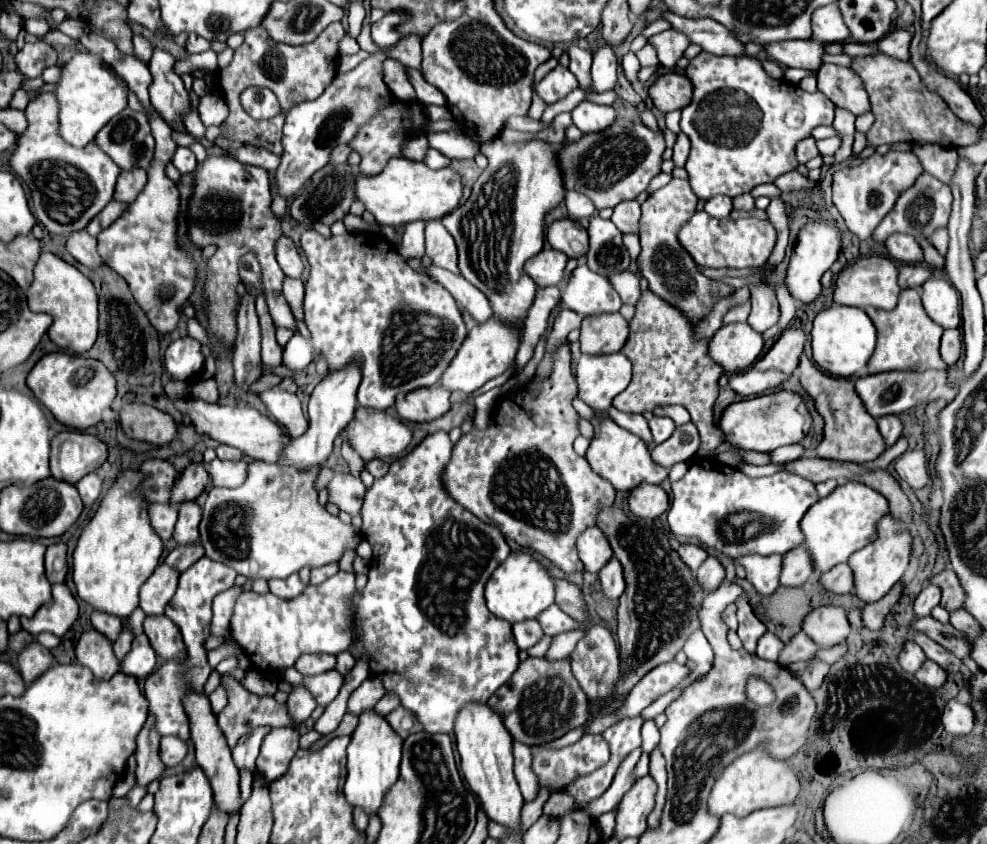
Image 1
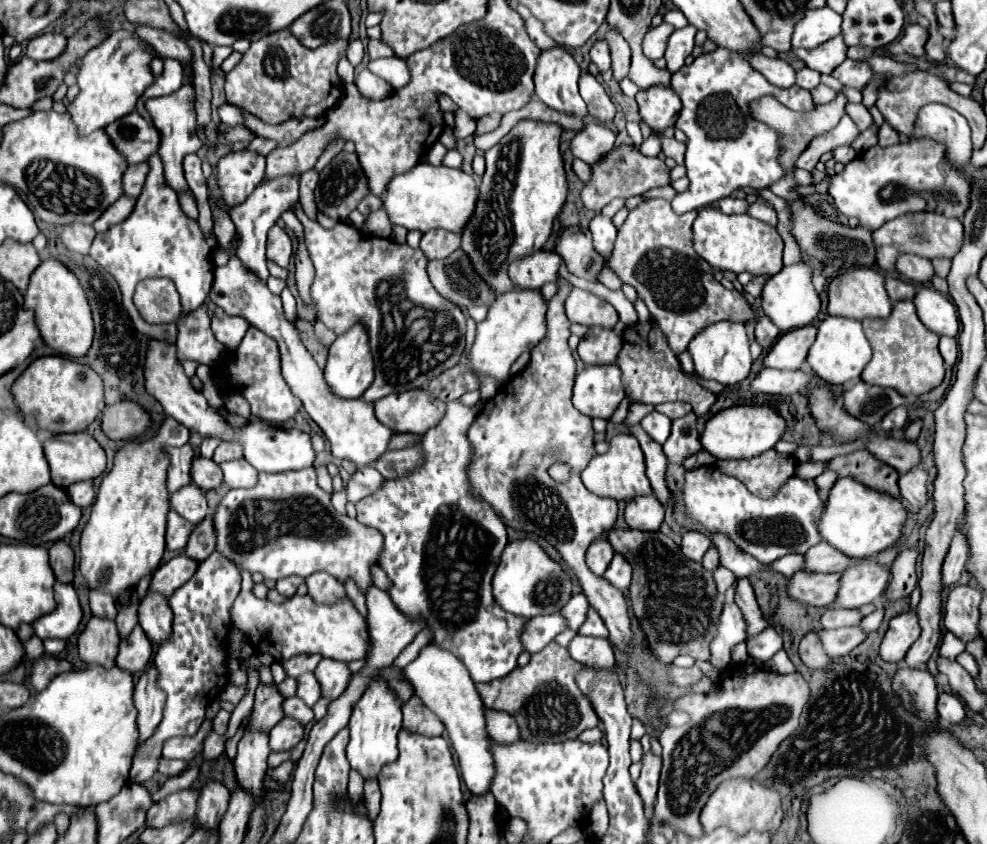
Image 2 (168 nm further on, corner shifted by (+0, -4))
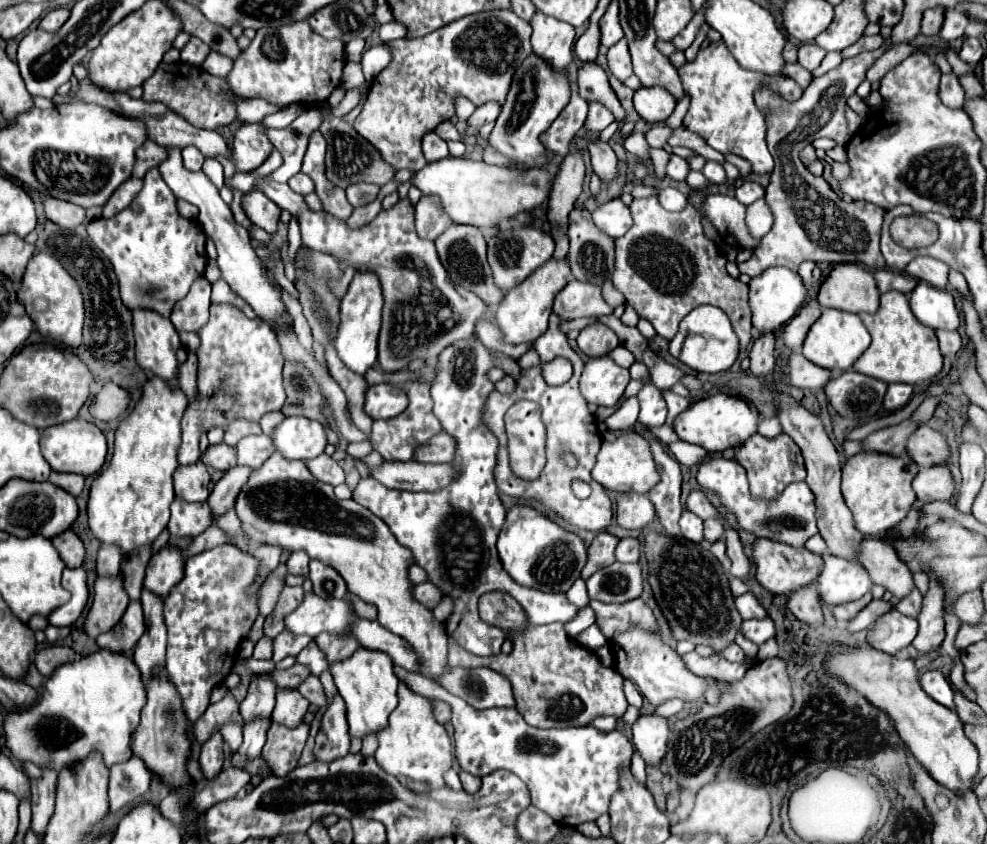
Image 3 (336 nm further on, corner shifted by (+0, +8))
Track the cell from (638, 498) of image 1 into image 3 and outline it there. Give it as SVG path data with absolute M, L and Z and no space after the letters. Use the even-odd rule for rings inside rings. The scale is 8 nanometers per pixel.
M620 493L616 499L616 521L624 529L634 529L640 531L644 529L654 517L652 503L646 495L636 495L636 493Z

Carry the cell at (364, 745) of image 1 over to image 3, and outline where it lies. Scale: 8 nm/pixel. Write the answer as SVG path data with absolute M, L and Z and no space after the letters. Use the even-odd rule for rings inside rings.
M358 647L352 653L352 657L332 663L330 673L336 681L338 693L346 701L350 735L362 739L368 733L380 731L380 727L384 727L388 723L388 715L396 709L396 703L398 703L398 697L396 697L398 677L394 673L392 659L384 651Z

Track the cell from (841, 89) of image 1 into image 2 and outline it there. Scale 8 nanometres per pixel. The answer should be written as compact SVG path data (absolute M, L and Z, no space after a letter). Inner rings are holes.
M846 59L832 71L832 77L836 77L844 87L854 87L854 89L862 91L872 81L874 73L870 71L870 67L864 61Z

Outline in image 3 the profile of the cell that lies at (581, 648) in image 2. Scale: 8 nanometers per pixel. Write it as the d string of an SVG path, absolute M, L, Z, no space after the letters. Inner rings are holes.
M590 625L586 631L582 631L582 633L578 635L576 641L582 643L584 647L592 649L592 651L596 651L596 649L602 647L602 645L606 645L606 639L604 639L604 635L602 635L602 631L600 631L598 625Z

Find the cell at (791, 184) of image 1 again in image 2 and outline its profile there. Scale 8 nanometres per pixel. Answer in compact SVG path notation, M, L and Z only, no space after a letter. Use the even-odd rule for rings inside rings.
M924 137L924 139L910 139L910 143L900 143L892 147L870 147L864 153L858 153L854 161L846 165L842 173L828 175L830 187L828 193L833 198L833 205L844 217L856 217L858 227L876 231L882 227L888 219L894 219L896 215L902 215L904 211L936 211L948 217L962 219L964 211L968 209L968 179L960 179L956 171L948 171L948 191L946 191L946 163L944 163L944 147L940 143Z

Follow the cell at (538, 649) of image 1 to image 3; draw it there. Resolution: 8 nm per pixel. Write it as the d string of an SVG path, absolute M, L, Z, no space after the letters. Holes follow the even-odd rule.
M584 607L584 609L580 611L580 615L576 615L576 619L574 619L572 623L566 623L564 627L566 627L568 635L574 637L574 635L582 633L584 629L588 629L592 623L596 623L596 613L594 613L592 607Z

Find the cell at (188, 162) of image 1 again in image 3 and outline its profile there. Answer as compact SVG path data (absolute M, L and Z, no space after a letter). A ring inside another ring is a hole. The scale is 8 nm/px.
M186 147L182 149L182 161L188 171L200 171L204 157L200 155L200 151L196 151L196 147Z

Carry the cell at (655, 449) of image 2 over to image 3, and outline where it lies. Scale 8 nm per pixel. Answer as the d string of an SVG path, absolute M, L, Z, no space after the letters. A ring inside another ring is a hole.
M654 439L650 441L650 449L660 473L660 483L654 485L648 493L648 499L652 501L656 509L656 519L664 527L668 535L678 535L680 525L678 519L682 515L682 503L680 503L680 465L676 463L674 457L666 453L666 449Z

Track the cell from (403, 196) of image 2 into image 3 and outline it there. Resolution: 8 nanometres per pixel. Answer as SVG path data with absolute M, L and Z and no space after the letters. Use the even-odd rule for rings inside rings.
M446 157L434 163L426 163L424 169L416 171L412 177L412 185L416 185L424 195L438 195L444 211L450 215L454 223L474 225L480 229L492 229L522 211L534 211L548 199L552 189L552 175L546 169L512 169L488 165L484 161L472 159L456 159Z

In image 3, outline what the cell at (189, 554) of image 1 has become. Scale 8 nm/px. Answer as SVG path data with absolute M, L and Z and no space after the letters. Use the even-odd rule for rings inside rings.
M236 465L232 469L228 469L224 473L224 477L214 485L214 491L208 497L208 503L212 507L214 517L218 517L220 513L228 511L234 507L238 493L242 491L242 487L246 485L248 477L250 477L252 469L246 465Z

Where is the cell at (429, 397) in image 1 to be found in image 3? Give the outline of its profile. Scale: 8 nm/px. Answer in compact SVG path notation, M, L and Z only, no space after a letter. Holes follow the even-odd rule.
M372 385L366 391L366 401L364 401L364 411L372 419L388 419L396 417L404 411L406 407L406 395L402 393L402 387L398 385Z

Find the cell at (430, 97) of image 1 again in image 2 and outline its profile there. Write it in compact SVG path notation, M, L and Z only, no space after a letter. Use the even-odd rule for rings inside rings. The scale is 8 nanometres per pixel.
M382 57L376 61L368 63L368 69L372 73L376 73L378 77L388 79L388 83L392 83L392 87L400 89L406 87L410 83L410 71L404 59L400 57Z

